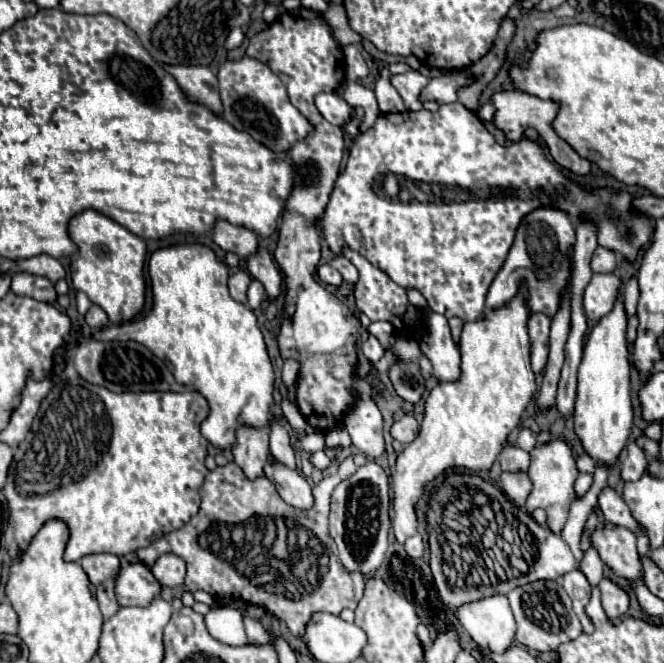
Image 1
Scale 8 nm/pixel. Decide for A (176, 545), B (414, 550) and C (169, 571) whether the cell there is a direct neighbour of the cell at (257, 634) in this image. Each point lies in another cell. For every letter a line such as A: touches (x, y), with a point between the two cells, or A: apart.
A: touches (258, 606)
B: apart
C: apart

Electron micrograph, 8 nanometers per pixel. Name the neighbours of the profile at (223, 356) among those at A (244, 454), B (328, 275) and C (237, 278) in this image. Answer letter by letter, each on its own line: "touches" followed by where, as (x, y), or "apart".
A: touches (246, 424)
B: apart
C: touches (232, 296)

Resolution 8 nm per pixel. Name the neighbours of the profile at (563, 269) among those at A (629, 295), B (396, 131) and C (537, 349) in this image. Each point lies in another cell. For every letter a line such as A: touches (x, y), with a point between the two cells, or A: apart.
A: apart
B: touches (514, 237)
C: touches (542, 312)

